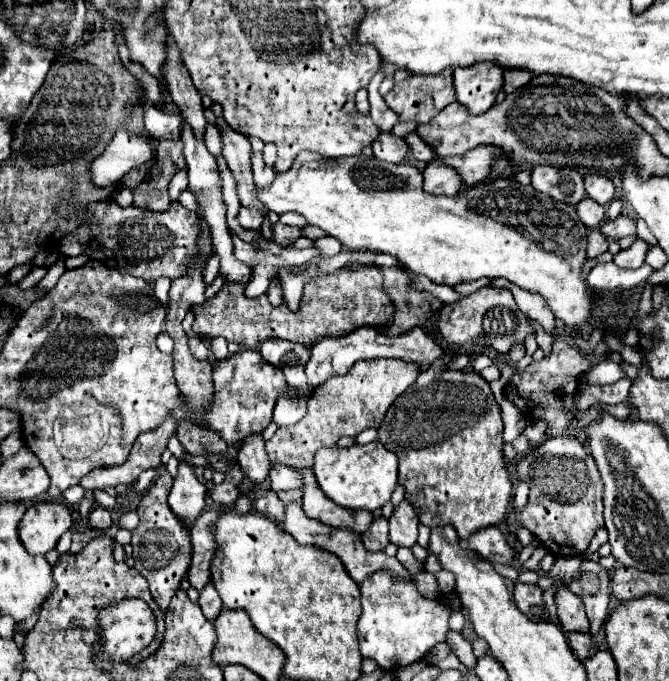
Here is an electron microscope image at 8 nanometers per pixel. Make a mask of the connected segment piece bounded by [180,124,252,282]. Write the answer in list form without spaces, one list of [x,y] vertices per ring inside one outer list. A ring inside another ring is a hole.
[[[184,124],[184,128],[180,130],[180,138],[184,142],[184,156],[186,156],[186,166],[188,166],[188,176],[190,176],[190,184],[188,188],[196,194],[198,204],[200,204],[200,216],[204,216],[204,220],[210,226],[212,232],[212,242],[214,242],[214,250],[220,256],[220,274],[224,274],[228,280],[240,280],[240,282],[248,282],[250,280],[250,268],[242,262],[236,262],[236,258],[232,256],[232,238],[228,232],[228,224],[226,224],[226,204],[222,200],[222,192],[220,192],[220,176],[216,170],[216,160],[214,156],[208,152],[204,140],[196,140],[192,128],[188,128],[188,124]]]

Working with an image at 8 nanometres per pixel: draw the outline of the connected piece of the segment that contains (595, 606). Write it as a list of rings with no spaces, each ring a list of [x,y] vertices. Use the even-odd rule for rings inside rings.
[[[602,568],[596,572],[598,580],[600,580],[600,588],[596,594],[588,596],[588,594],[582,594],[582,600],[584,600],[584,606],[586,606],[586,614],[588,614],[588,620],[590,620],[590,634],[596,636],[606,618],[608,618],[608,604],[610,604],[610,578],[608,578],[608,572],[604,572]]]

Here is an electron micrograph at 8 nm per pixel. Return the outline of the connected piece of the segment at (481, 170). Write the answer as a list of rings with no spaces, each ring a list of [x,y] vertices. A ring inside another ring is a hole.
[[[480,146],[480,148],[474,148],[472,152],[466,152],[464,156],[438,158],[438,162],[444,166],[450,166],[450,168],[456,168],[456,172],[460,172],[460,176],[464,180],[464,186],[476,186],[486,180],[488,172],[490,172],[490,164],[498,156],[508,158],[508,154],[500,148]]]

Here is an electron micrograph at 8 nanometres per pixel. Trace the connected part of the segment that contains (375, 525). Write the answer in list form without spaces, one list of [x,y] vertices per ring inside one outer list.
[[[386,518],[374,520],[370,524],[370,528],[362,534],[362,542],[364,542],[364,548],[366,550],[372,550],[372,552],[384,550],[386,544],[390,542],[388,540],[388,520]]]

